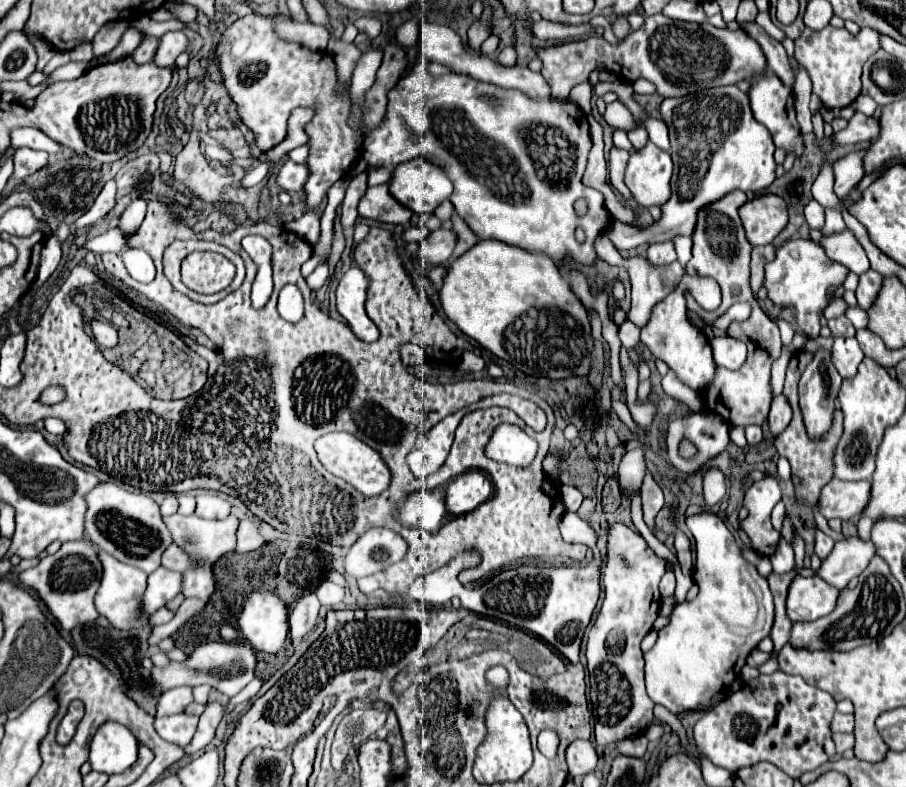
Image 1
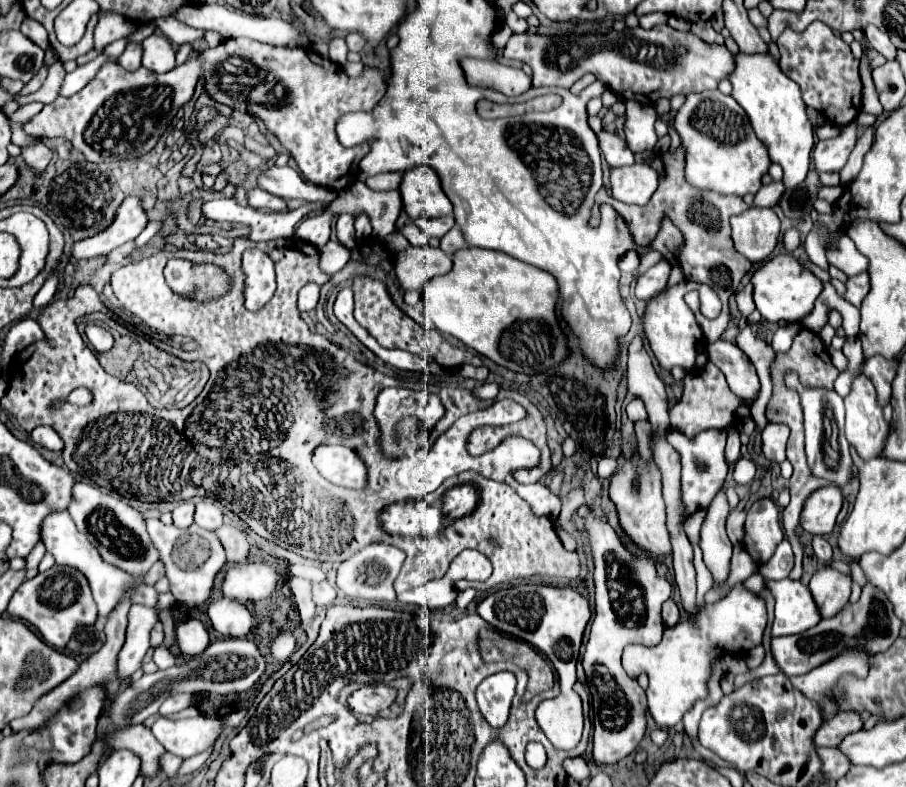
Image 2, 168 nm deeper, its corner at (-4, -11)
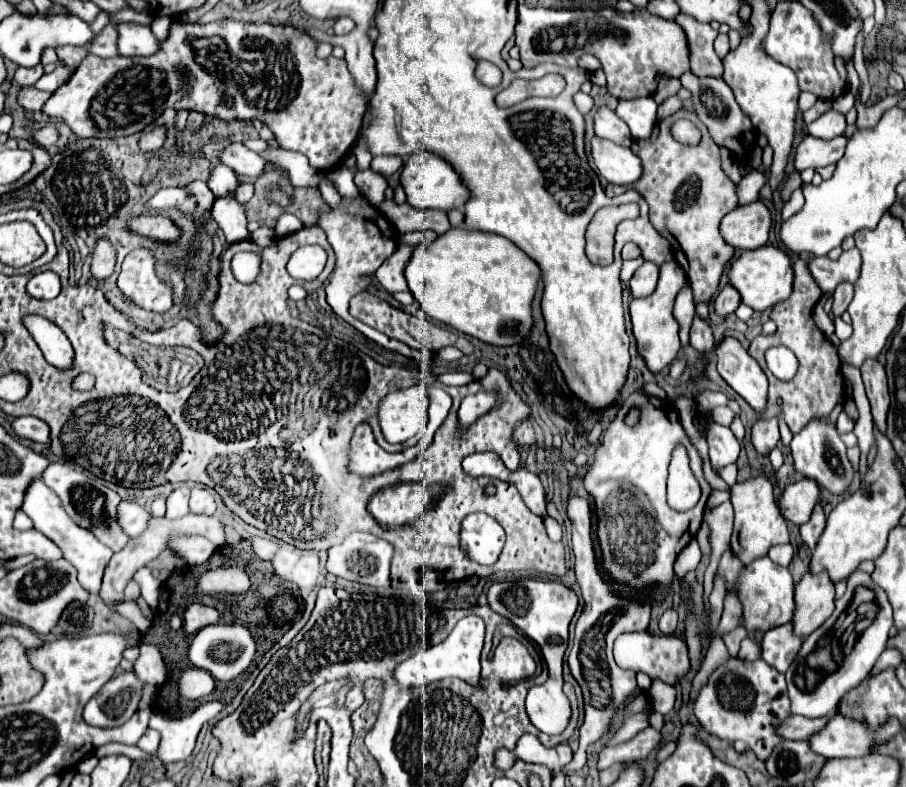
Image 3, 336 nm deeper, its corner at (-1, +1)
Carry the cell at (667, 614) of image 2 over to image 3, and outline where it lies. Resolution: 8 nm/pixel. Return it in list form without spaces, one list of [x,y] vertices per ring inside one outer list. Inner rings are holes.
[[[667,609],[663,615],[661,615],[661,621],[659,621],[659,629],[663,635],[673,635],[675,629],[677,629],[677,613],[673,609]]]

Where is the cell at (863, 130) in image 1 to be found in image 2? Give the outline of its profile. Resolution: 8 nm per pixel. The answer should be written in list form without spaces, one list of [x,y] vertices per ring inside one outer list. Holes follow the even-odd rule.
[[[852,121],[850,125],[846,125],[842,129],[842,133],[838,137],[822,139],[814,145],[812,163],[814,163],[818,173],[822,173],[822,171],[840,171],[846,165],[848,155],[850,155],[850,151],[854,149],[854,145],[858,141],[856,129],[858,129],[858,123]]]

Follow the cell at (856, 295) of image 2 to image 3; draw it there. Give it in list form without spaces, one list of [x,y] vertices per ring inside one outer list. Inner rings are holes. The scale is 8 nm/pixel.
[[[859,249],[843,251],[843,255],[837,261],[831,261],[829,257],[813,257],[807,261],[811,277],[815,277],[815,283],[823,293],[835,291],[837,283],[849,281],[855,283],[859,279],[861,271],[861,255]]]

